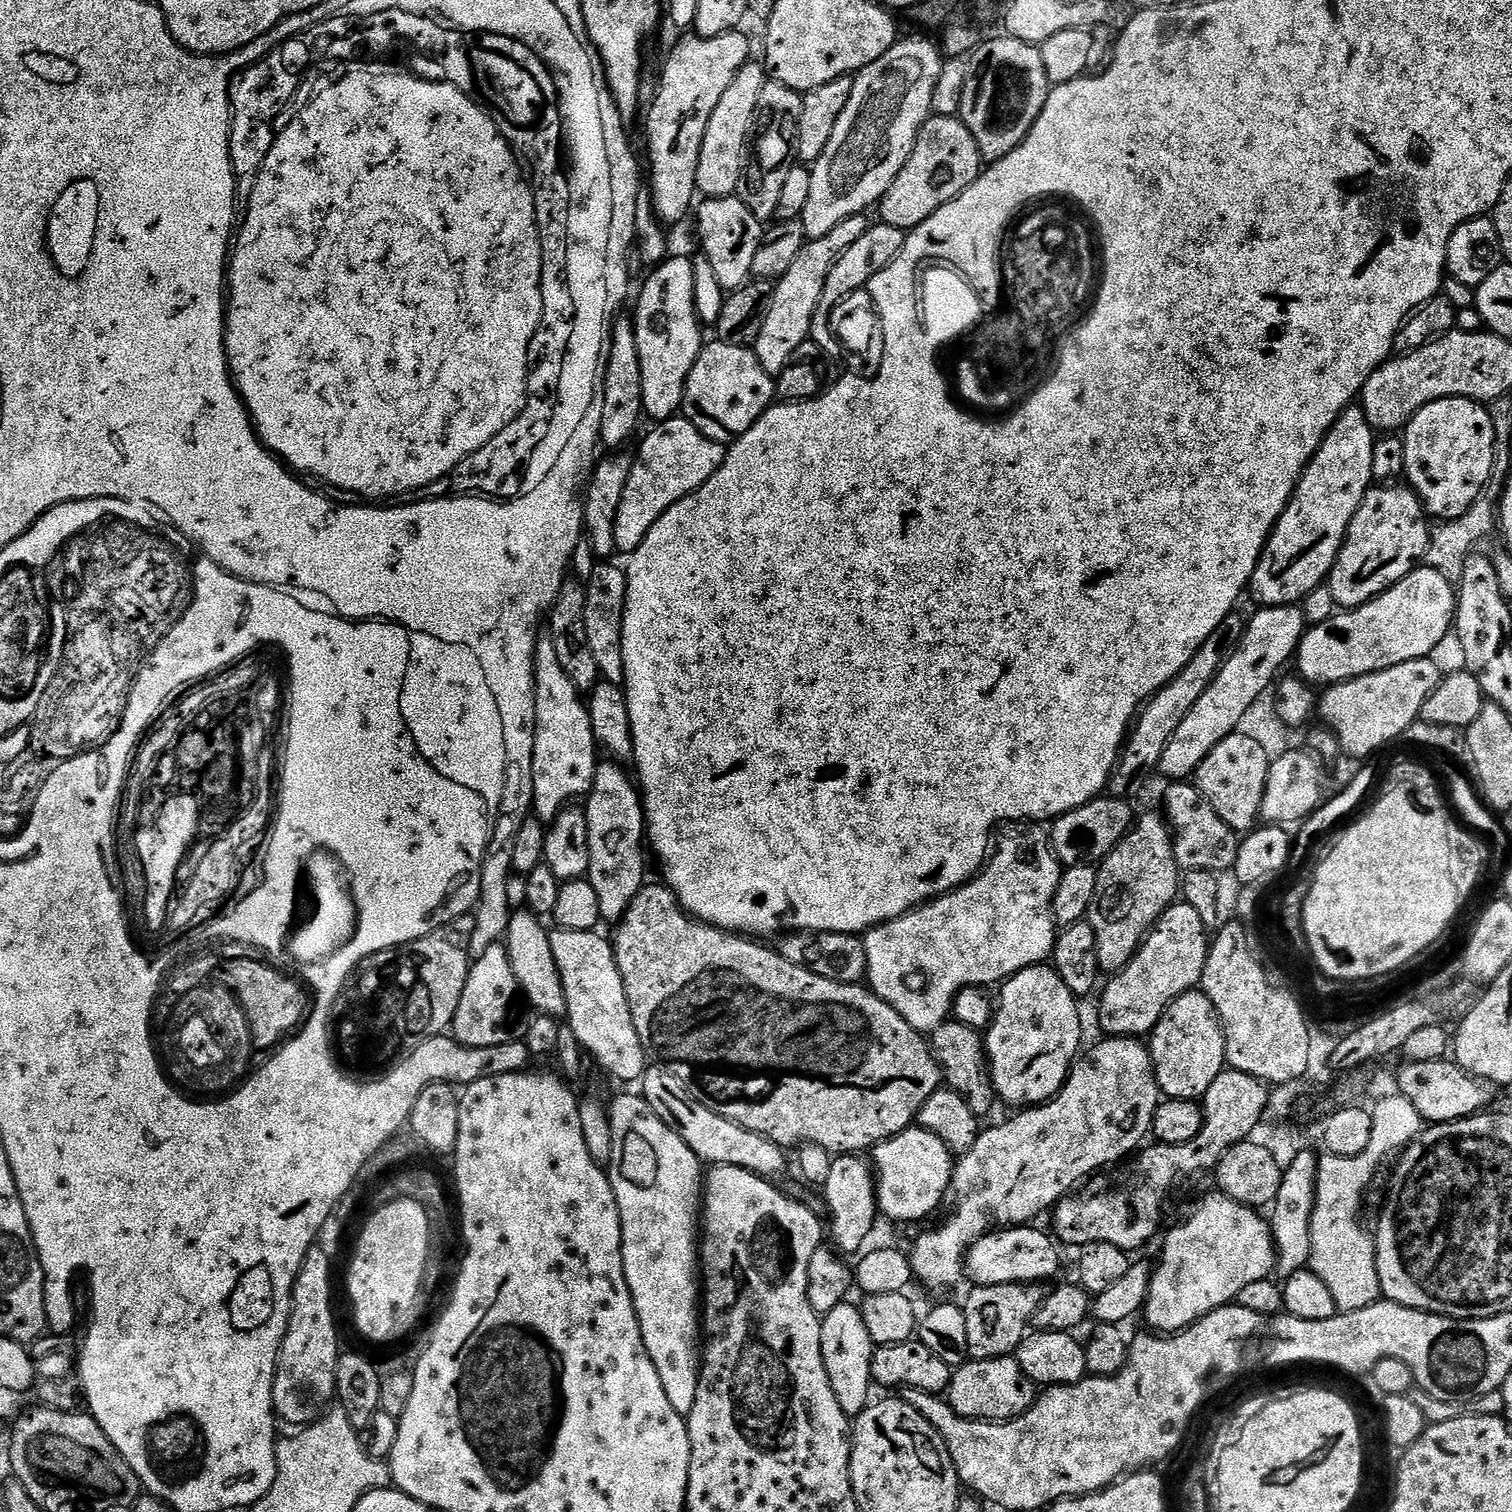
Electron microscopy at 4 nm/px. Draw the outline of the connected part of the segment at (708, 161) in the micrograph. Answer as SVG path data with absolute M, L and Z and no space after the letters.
M763 63L743 64L734 82L726 86L726 94L722 94L718 106L714 106L714 114L710 114L710 126L706 126L706 138L702 138L702 150L698 158L696 190L701 197L713 200L736 196L736 187L744 173L746 153L750 148L750 133L754 128L758 94L762 94L765 82L766 69Z

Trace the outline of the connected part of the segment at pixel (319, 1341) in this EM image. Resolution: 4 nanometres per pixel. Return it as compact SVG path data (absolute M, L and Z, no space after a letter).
M313 1246L302 1262L302 1270L292 1291L292 1313L278 1354L272 1391L272 1406L283 1423L285 1420L288 1424L296 1424L295 1426L315 1424L336 1400L336 1371L342 1347L340 1348L340 1340L336 1337L336 1316L332 1313L332 1264L333 1257L326 1255L319 1246Z

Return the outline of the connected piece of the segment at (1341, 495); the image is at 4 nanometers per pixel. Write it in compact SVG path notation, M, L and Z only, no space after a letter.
M1350 406L1336 419L1334 426L1326 434L1322 446L1318 446L1314 458L1300 475L1294 494L1288 500L1286 510L1273 526L1264 553L1260 555L1250 585L1251 595L1256 595L1257 605L1266 608L1287 604L1299 605L1313 590L1327 581L1344 545L1350 522L1354 514L1358 514L1362 498L1366 498L1368 489L1373 487L1374 446L1377 439L1377 433L1370 427L1363 408L1359 406Z

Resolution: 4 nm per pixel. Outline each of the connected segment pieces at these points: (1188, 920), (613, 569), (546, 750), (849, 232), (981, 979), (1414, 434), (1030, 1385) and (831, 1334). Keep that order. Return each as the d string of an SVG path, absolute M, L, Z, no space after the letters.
M1177 902L1171 904L1168 909L1166 909L1163 914L1160 915L1160 920L1156 923L1155 928L1149 932L1148 936L1144 939L1144 943L1140 945L1140 948L1136 952L1136 956L1129 962L1127 966L1124 967L1121 972L1115 973L1111 977L1112 980L1108 985L1105 983L1103 985L1102 991L1099 993L1100 996L1100 1028L1104 1031L1103 1035L1105 1037L1111 1038L1113 1036L1130 1036L1133 1038L1144 1038L1147 1037L1153 1030L1154 1026L1158 1026L1158 1018L1162 1018L1162 1014L1168 1008L1170 1002L1174 1002L1182 994L1193 991L1199 985L1200 979L1202 978L1202 970L1206 966L1206 958L1208 957L1208 949L1210 947L1210 932L1209 929L1204 927L1202 918L1198 918L1198 910L1194 910L1194 906L1183 902Z
M612 562L597 563L594 574L586 582L586 642L590 642L590 650L594 653L594 662L598 662L601 677L609 684L623 685L624 651L622 651L622 630L624 629L624 603L626 602L626 586L628 573L623 567Z
M541 635L534 650L534 750L532 751L532 812L545 822L558 818L563 808L592 789L598 745L585 697L570 682L554 651L551 635Z
M864 214L851 216L846 218L846 222L838 222L838 226L830 230L830 234L817 240L808 240L798 258L794 258L790 270L786 270L786 274L775 281L770 310L766 314L766 322L762 322L762 334L758 334L754 345L758 362L762 362L762 370L766 370L766 374L774 378L780 376L791 362L794 350L798 350L798 346L809 339L808 331L814 328L816 308L822 298L822 286L826 286L826 278L834 262L838 262L843 252L850 250L850 246L854 246L854 242L858 242L858 238L866 234L870 226L868 218Z
M1016 826L1013 828L1016 828L1013 832L1008 832L1000 841L998 841L999 839L995 841L994 851L971 882L963 884L952 892L947 892L944 896L938 896L935 900L929 900L928 903L920 905L919 908L907 912L905 916L888 920L885 924L879 924L877 928L868 929L863 937L868 962L867 983L876 995L882 997L890 1006L894 1006L894 1010L898 1010L898 1014L902 1014L902 1018L906 1018L906 1022L910 1022L910 1026L914 1026L914 1030L918 1030L922 1034L930 1034L938 1025L952 1016L952 1004L956 1001L956 996L962 989L993 986L992 984L996 983L996 985L999 985L1022 970L1033 968L1035 964L1045 963L1056 948L1058 929L1056 919L1052 913L1052 903L1054 902L1054 894L1058 890L1062 865L1052 850L1049 833L1045 829L1044 832L1040 829L1043 827Z
M1451 396L1450 398L1442 398L1430 402L1422 410L1418 410L1418 414L1414 414L1414 418L1403 429L1404 445L1406 446L1406 466L1404 467L1404 476L1407 483L1410 485L1413 492L1420 498L1420 503L1423 504L1425 513L1429 517L1438 517L1441 521L1457 520L1460 516L1466 515L1470 510L1474 501L1482 494L1483 487L1486 486L1487 480L1491 476L1491 467L1494 459L1494 444L1495 432L1494 423L1492 423L1487 407L1483 403L1475 400L1469 400L1467 396Z
M1010 1355L989 1360L969 1359L967 1364L953 1371L946 1399L962 1418L1003 1422L1022 1416L1027 1408L1032 1407L1037 1395L1037 1384L1025 1374L1015 1355Z
M852 1302L834 1306L834 1310L823 1313L820 1322L822 1334L822 1358L830 1386L838 1398L838 1406L850 1418L861 1416L870 1403L868 1391L874 1388L872 1383L872 1354L874 1345L870 1333L866 1331L866 1322L859 1307Z

